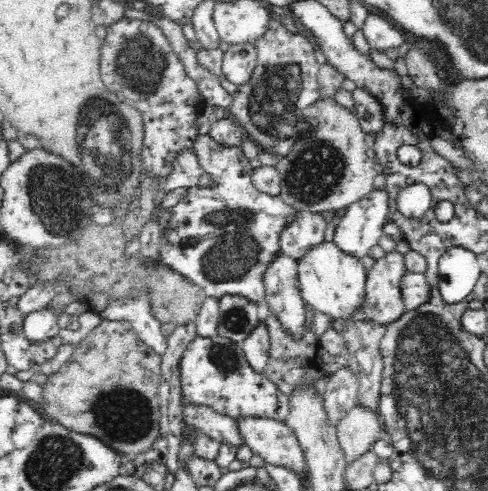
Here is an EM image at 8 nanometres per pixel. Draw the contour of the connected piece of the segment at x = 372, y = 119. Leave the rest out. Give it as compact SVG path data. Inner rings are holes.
M357 87L351 94L362 131L370 134L380 132L387 123L385 106L365 87Z

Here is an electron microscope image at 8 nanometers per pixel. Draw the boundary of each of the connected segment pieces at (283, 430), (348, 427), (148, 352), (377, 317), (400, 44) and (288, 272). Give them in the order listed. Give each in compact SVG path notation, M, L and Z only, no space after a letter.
M232 416L238 427L242 442L253 454L266 462L267 467L287 466L298 473L308 470L302 449L292 432L283 421L266 416Z
M354 407L338 425L337 435L345 449L347 462L355 460L378 440L378 419L362 407Z
M101 316L101 322L92 330L86 338L82 339L79 344L74 346L74 351L70 358L59 368L58 372L52 373L43 384L43 402L37 404L44 416L81 433L90 433L92 436L101 437L102 440L108 441L114 448L121 449L126 454L138 454L138 452L146 452L160 434L161 396L159 386L161 385L161 364L162 356L156 354L156 350L149 344L146 344L128 321L110 320L108 316Z
M395 250L374 260L366 281L369 308L365 314L372 321L393 322L405 313L401 286L407 272L405 254Z
M369 14L364 23L363 34L370 49L382 54L392 48L404 50L406 45L404 34L381 16Z
M282 255L269 268L265 276L265 299L286 326L294 333L303 332L303 298L294 287L294 276L299 271L299 261Z

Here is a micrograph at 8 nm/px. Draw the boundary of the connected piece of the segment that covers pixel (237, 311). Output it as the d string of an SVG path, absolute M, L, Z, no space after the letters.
M226 294L220 298L220 319L217 335L241 344L254 330L263 327L258 320L258 305L238 294Z

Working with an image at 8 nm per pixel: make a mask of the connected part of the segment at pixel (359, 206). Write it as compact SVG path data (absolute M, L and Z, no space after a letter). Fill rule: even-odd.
M376 188L341 213L333 243L344 252L363 257L379 244L384 224L388 222L390 193Z

